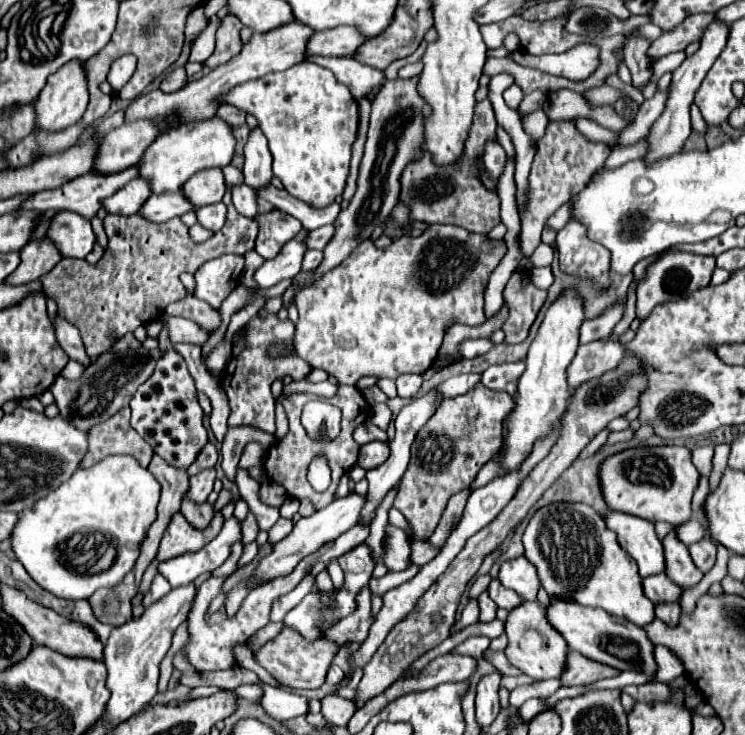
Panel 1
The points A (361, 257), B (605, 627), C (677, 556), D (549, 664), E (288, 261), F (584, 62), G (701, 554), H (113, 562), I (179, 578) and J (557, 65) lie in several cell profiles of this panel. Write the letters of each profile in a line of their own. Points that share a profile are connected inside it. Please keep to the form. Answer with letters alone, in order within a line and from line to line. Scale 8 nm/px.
A
B
C
D
E
F J
G
H
I

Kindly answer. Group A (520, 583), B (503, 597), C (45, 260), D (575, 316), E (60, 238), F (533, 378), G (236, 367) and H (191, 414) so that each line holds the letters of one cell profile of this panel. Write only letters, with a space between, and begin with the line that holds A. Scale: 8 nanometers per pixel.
A
B
C
D F
E
G
H

